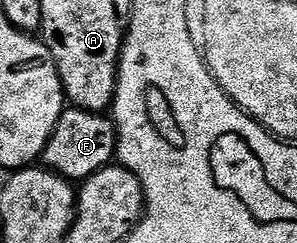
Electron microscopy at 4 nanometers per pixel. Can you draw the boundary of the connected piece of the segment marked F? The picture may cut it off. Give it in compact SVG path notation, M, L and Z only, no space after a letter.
M72 106L61 114L50 142L44 148L42 164L43 167L63 176L65 180L83 182L98 170L109 167L115 160L115 123L107 115Z

